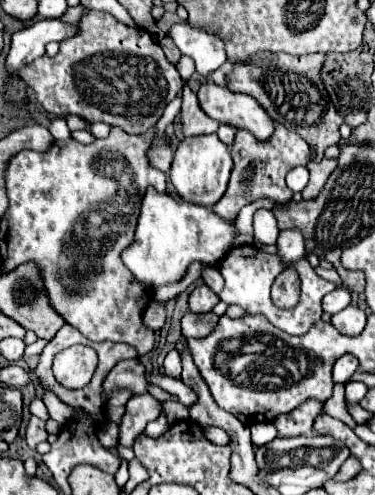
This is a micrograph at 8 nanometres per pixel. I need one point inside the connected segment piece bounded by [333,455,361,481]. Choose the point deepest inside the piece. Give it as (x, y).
(350, 467)

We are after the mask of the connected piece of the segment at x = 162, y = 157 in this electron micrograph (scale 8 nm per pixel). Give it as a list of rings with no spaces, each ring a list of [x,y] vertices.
[[[157,143],[157,145],[151,149],[151,165],[153,165],[153,167],[157,167],[157,169],[161,169],[161,171],[167,173],[169,167],[171,167],[171,161],[173,161],[173,151],[171,151],[171,147]]]

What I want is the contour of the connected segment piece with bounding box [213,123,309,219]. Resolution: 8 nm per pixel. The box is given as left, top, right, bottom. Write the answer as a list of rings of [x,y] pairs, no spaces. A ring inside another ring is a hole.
[[[281,123],[275,125],[275,133],[267,143],[253,139],[249,131],[239,129],[235,135],[235,143],[231,145],[233,171],[229,179],[229,187],[225,195],[213,205],[213,211],[221,217],[235,217],[243,205],[249,205],[257,199],[273,199],[277,203],[287,203],[293,197],[293,191],[285,185],[285,175],[297,167],[307,165],[309,161],[309,145],[295,133],[285,129]]]

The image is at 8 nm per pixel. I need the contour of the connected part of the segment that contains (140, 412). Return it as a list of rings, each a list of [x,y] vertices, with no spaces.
[[[149,393],[133,395],[127,403],[127,411],[119,425],[119,443],[133,445],[133,439],[145,429],[149,421],[155,421],[161,415],[161,401]]]

